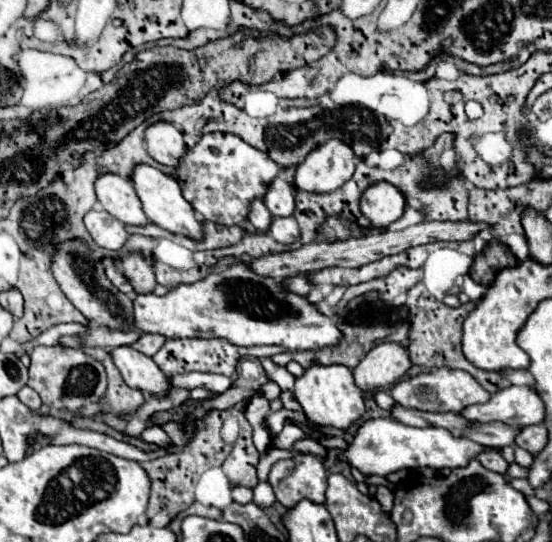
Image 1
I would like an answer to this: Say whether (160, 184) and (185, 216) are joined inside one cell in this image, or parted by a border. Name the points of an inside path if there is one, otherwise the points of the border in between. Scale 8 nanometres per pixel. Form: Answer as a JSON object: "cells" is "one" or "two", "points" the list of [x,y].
{"cells":"one","points":[[177,200]]}

